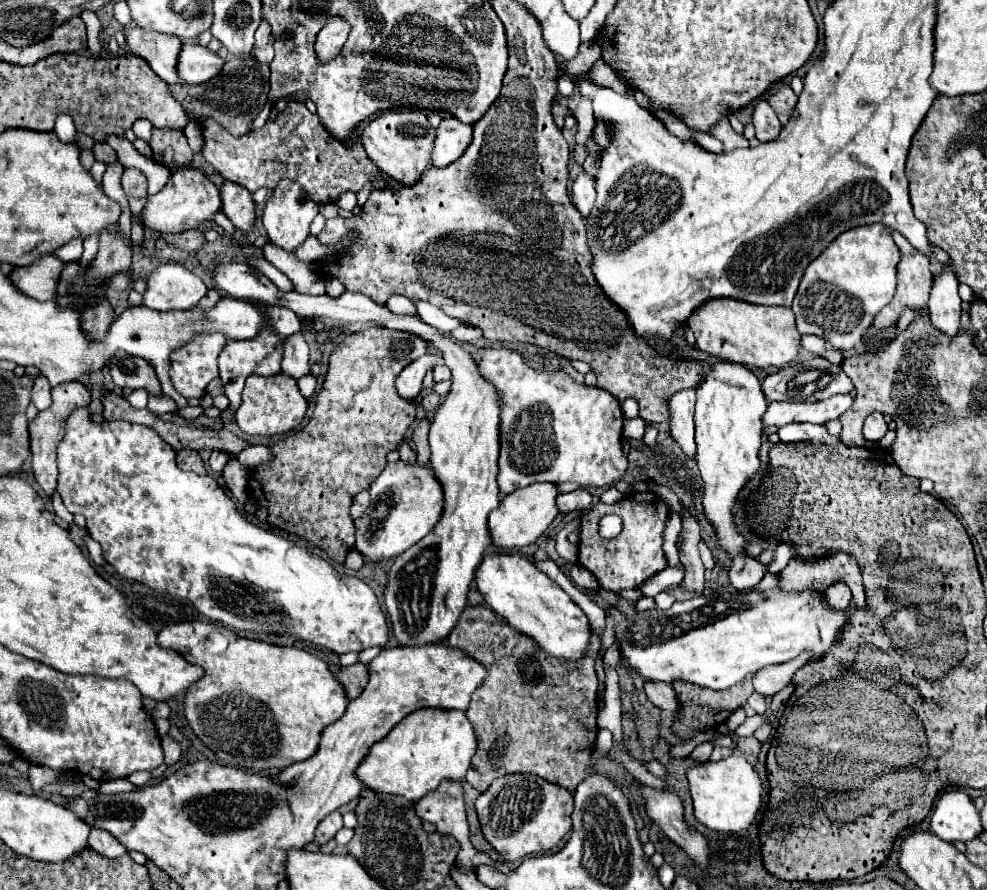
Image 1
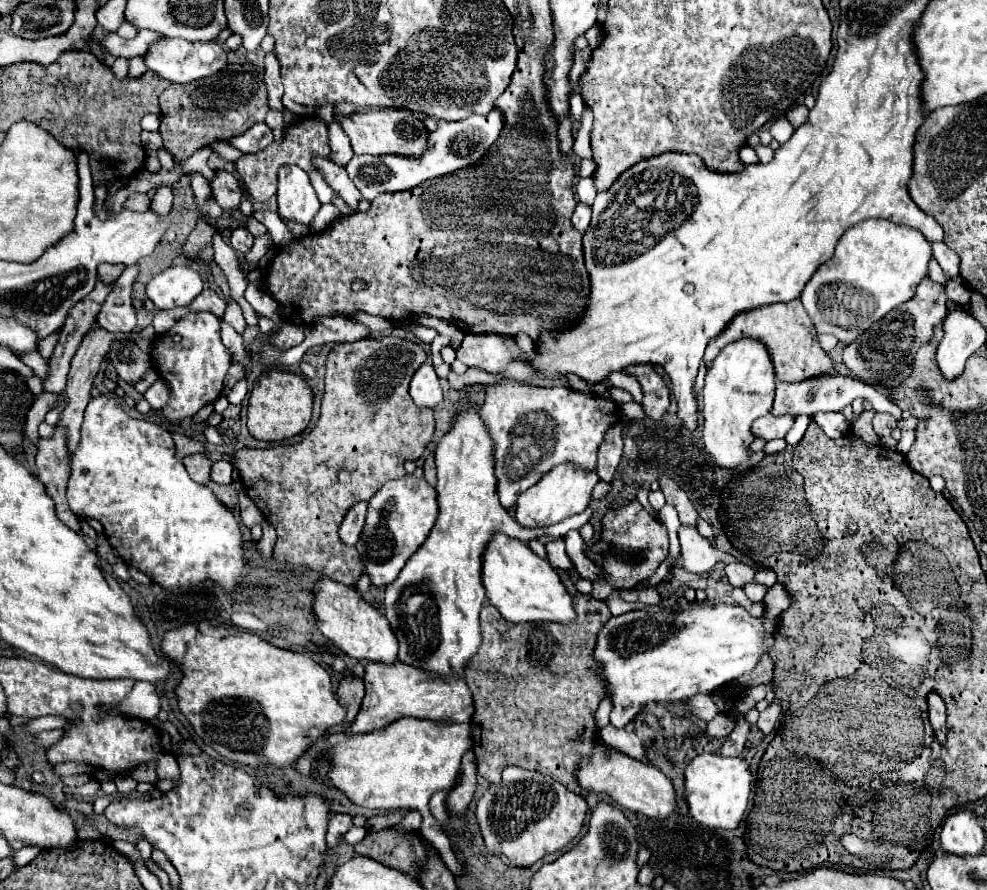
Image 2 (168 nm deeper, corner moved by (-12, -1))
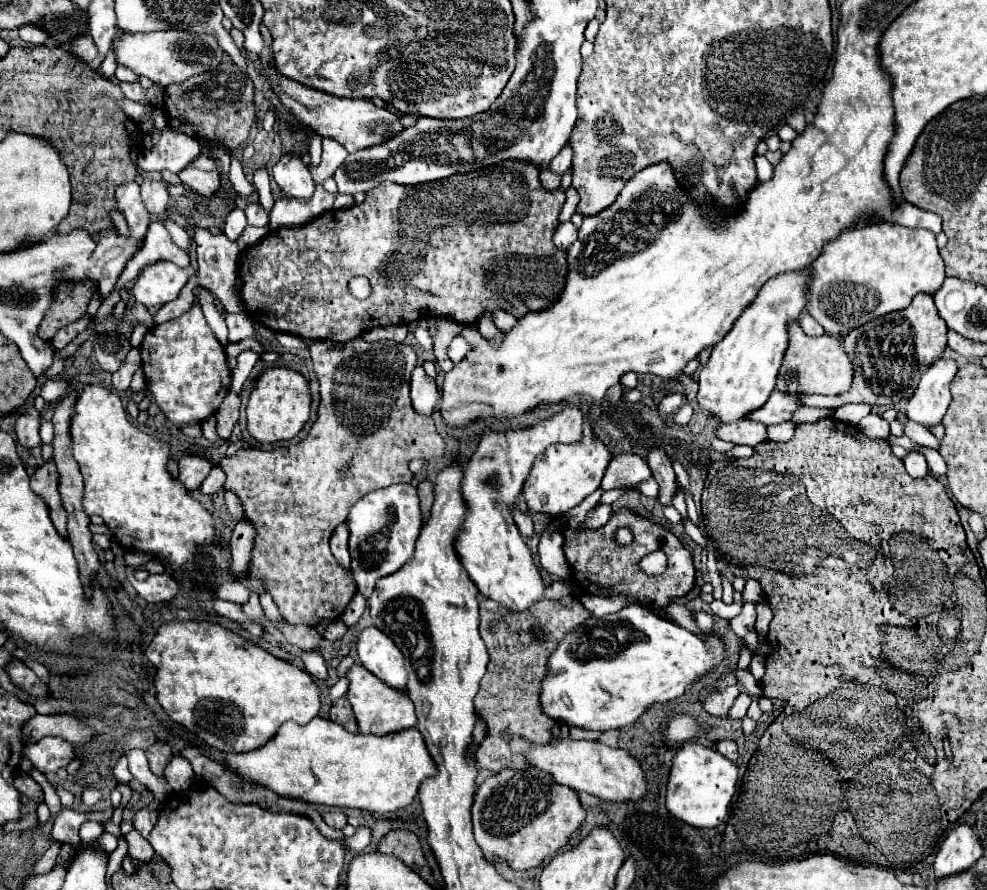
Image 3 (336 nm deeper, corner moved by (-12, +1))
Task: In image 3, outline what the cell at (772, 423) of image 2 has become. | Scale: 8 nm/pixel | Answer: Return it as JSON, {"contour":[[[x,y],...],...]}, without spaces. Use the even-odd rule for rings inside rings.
{"contour":[[[741,420],[733,424],[719,424],[717,436],[727,442],[735,444],[747,444],[747,446],[757,446],[767,440],[767,426],[763,422],[753,422],[753,420]]]}

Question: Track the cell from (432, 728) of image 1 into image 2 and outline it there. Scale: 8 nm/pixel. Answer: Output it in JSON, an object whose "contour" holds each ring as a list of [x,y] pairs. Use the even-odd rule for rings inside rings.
{"contour":[[[403,718],[365,734],[325,734],[325,746],[317,750],[317,756],[311,762],[311,778],[317,780],[317,764],[319,758],[323,758],[329,760],[329,772],[323,782],[343,792],[353,804],[379,810],[419,810],[423,814],[419,830],[422,836],[433,844],[447,868],[453,874],[459,874],[461,864],[455,858],[448,836],[429,810],[429,798],[433,792],[453,786],[461,758],[467,750],[471,750],[469,724],[443,726],[431,720]]]}

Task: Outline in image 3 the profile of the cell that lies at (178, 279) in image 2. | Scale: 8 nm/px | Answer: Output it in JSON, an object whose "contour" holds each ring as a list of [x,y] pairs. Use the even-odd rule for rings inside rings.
{"contour":[[[155,262],[139,274],[133,286],[133,296],[147,308],[159,308],[175,300],[191,276],[191,266],[179,268],[173,262]]]}

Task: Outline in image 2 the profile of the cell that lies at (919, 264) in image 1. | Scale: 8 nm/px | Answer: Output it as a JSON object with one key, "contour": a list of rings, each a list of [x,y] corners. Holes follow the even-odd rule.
{"contour":[[[925,278],[917,286],[913,300],[897,306],[893,312],[883,316],[877,324],[867,328],[857,340],[853,340],[843,348],[843,362],[849,370],[849,376],[859,378],[881,390],[893,390],[899,384],[903,384],[911,374],[911,366],[917,350],[923,344],[931,342],[933,328],[943,322],[947,312],[945,304],[947,304],[945,288]]]}

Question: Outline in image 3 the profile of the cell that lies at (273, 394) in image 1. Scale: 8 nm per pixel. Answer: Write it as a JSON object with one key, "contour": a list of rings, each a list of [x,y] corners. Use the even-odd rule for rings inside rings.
{"contour":[[[267,368],[255,382],[247,402],[247,430],[261,444],[291,440],[309,420],[311,394],[307,380],[291,368]]]}

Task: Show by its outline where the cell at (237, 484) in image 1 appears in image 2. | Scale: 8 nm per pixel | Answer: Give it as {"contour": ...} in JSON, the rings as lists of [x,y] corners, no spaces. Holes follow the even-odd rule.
{"contour":[[[245,490],[239,492],[239,510],[241,510],[241,522],[247,528],[253,528],[253,524],[261,524],[263,522],[263,516],[261,516],[259,508],[253,504],[253,500],[249,500],[245,496]]]}

